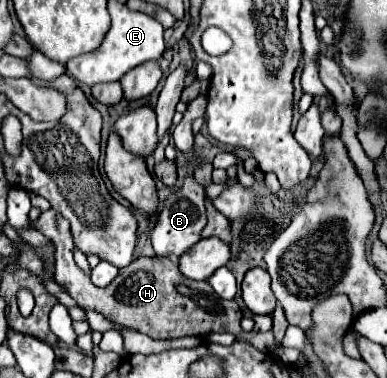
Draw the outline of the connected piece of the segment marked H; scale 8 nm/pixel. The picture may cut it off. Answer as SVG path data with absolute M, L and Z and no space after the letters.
M49 209L39 215L35 229L49 237L55 245L55 281L67 289L67 293L83 309L93 309L109 319L113 325L123 329L139 331L151 339L177 339L185 335L209 335L209 333L233 333L237 341L247 341L263 353L273 353L277 341L271 331L267 333L243 333L241 329L241 309L235 301L225 301L207 281L191 281L181 275L173 257L137 257L125 269L119 269L119 275L107 287L95 287L87 273L83 273L73 261L73 237L69 231L67 219L63 219L55 209Z

